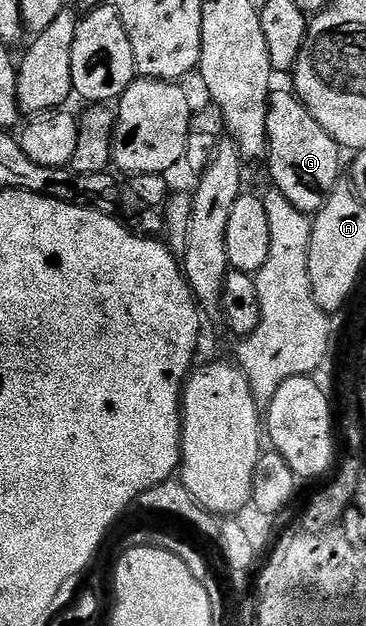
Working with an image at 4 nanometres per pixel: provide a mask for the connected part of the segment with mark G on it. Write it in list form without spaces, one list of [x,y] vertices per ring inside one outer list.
[[[278,89],[271,94],[266,141],[273,190],[288,197],[288,201],[307,217],[313,216],[339,186],[338,143],[331,135],[324,133],[320,121],[316,121],[316,117],[308,113],[306,106],[290,89]]]

